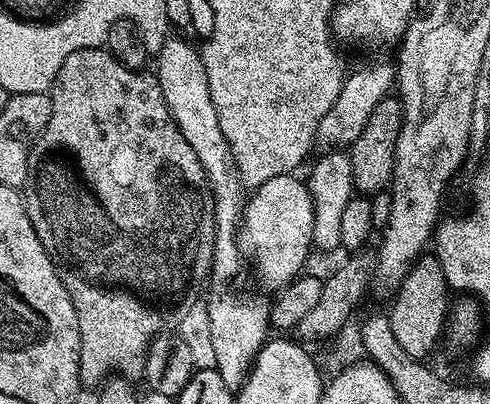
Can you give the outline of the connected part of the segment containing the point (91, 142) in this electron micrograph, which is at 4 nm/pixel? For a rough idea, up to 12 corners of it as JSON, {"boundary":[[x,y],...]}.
{"boundary":[[73,51],[27,214],[79,378],[142,374],[215,254],[158,77]]}

